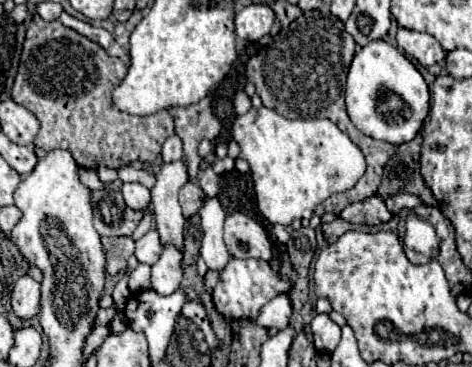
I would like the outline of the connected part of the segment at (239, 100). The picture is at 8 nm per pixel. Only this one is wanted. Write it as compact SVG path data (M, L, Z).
M244 91L236 93L236 97L234 97L234 111L236 111L236 115L244 115L244 113L248 113L250 107L252 107L252 103L250 103L248 95L246 95Z

